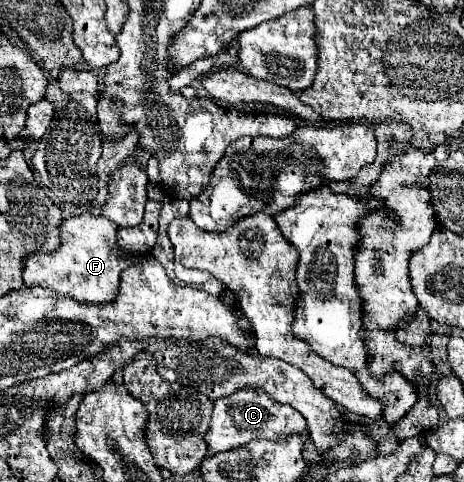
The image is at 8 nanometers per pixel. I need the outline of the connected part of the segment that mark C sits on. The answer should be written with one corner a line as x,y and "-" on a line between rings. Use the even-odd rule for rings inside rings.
249,387
249,389
237,391
235,395
217,399
213,403
213,417
211,417
211,423
209,423
209,429
203,441
207,443
207,449
211,449
213,453
221,453
221,451
243,447
251,439
285,439
293,433
299,433
307,439
303,455
313,463
321,463
321,455
317,453
313,441
309,439
307,421
303,419
303,415
283,403
275,403
275,399
259,391
259,387

